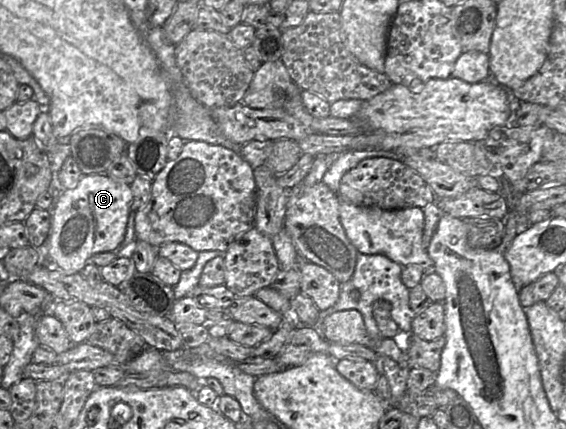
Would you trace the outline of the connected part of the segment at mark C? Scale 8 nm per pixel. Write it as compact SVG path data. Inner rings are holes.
M107 173L82 176L74 188L62 191L56 199L49 234L50 261L57 269L75 274L81 271L93 254L115 250L124 240L132 201L131 186L113 179Z

